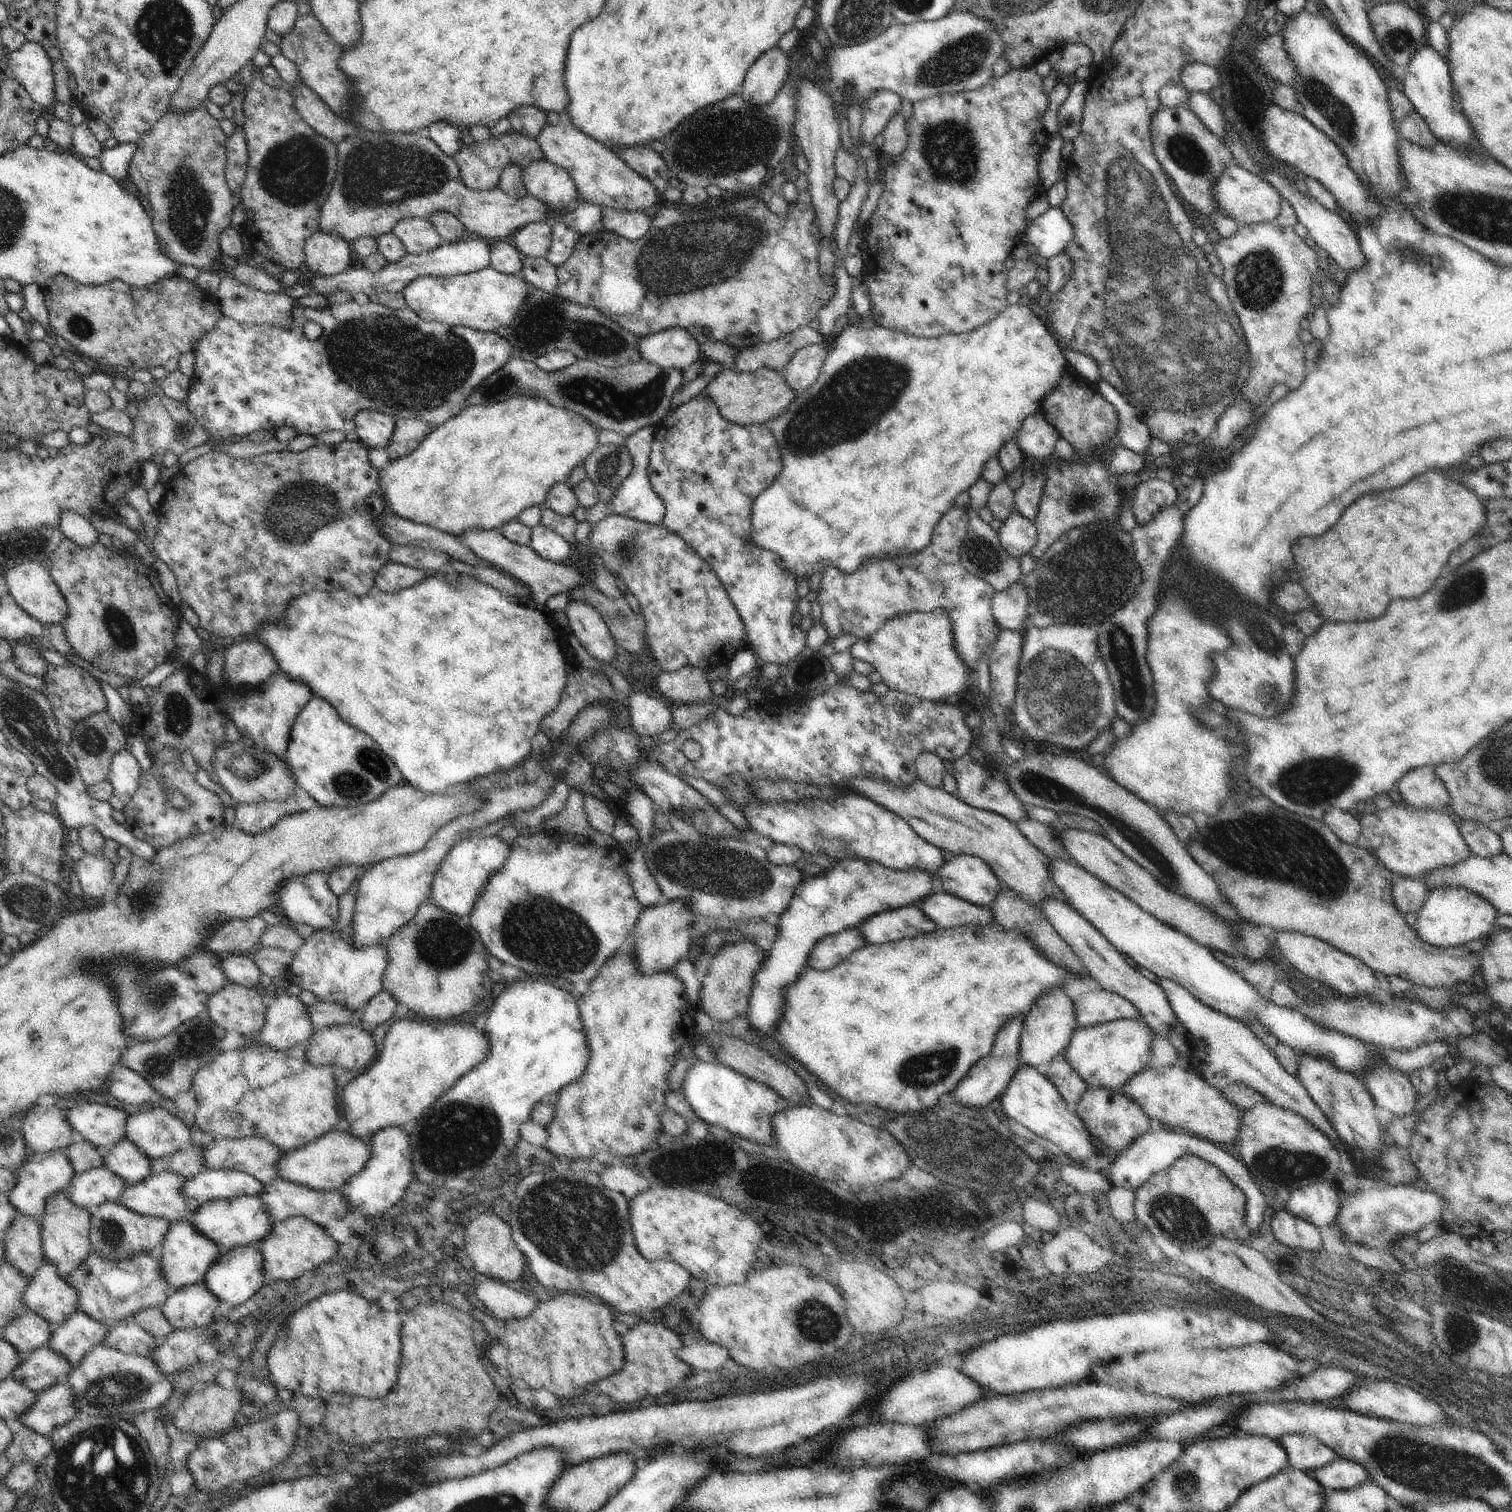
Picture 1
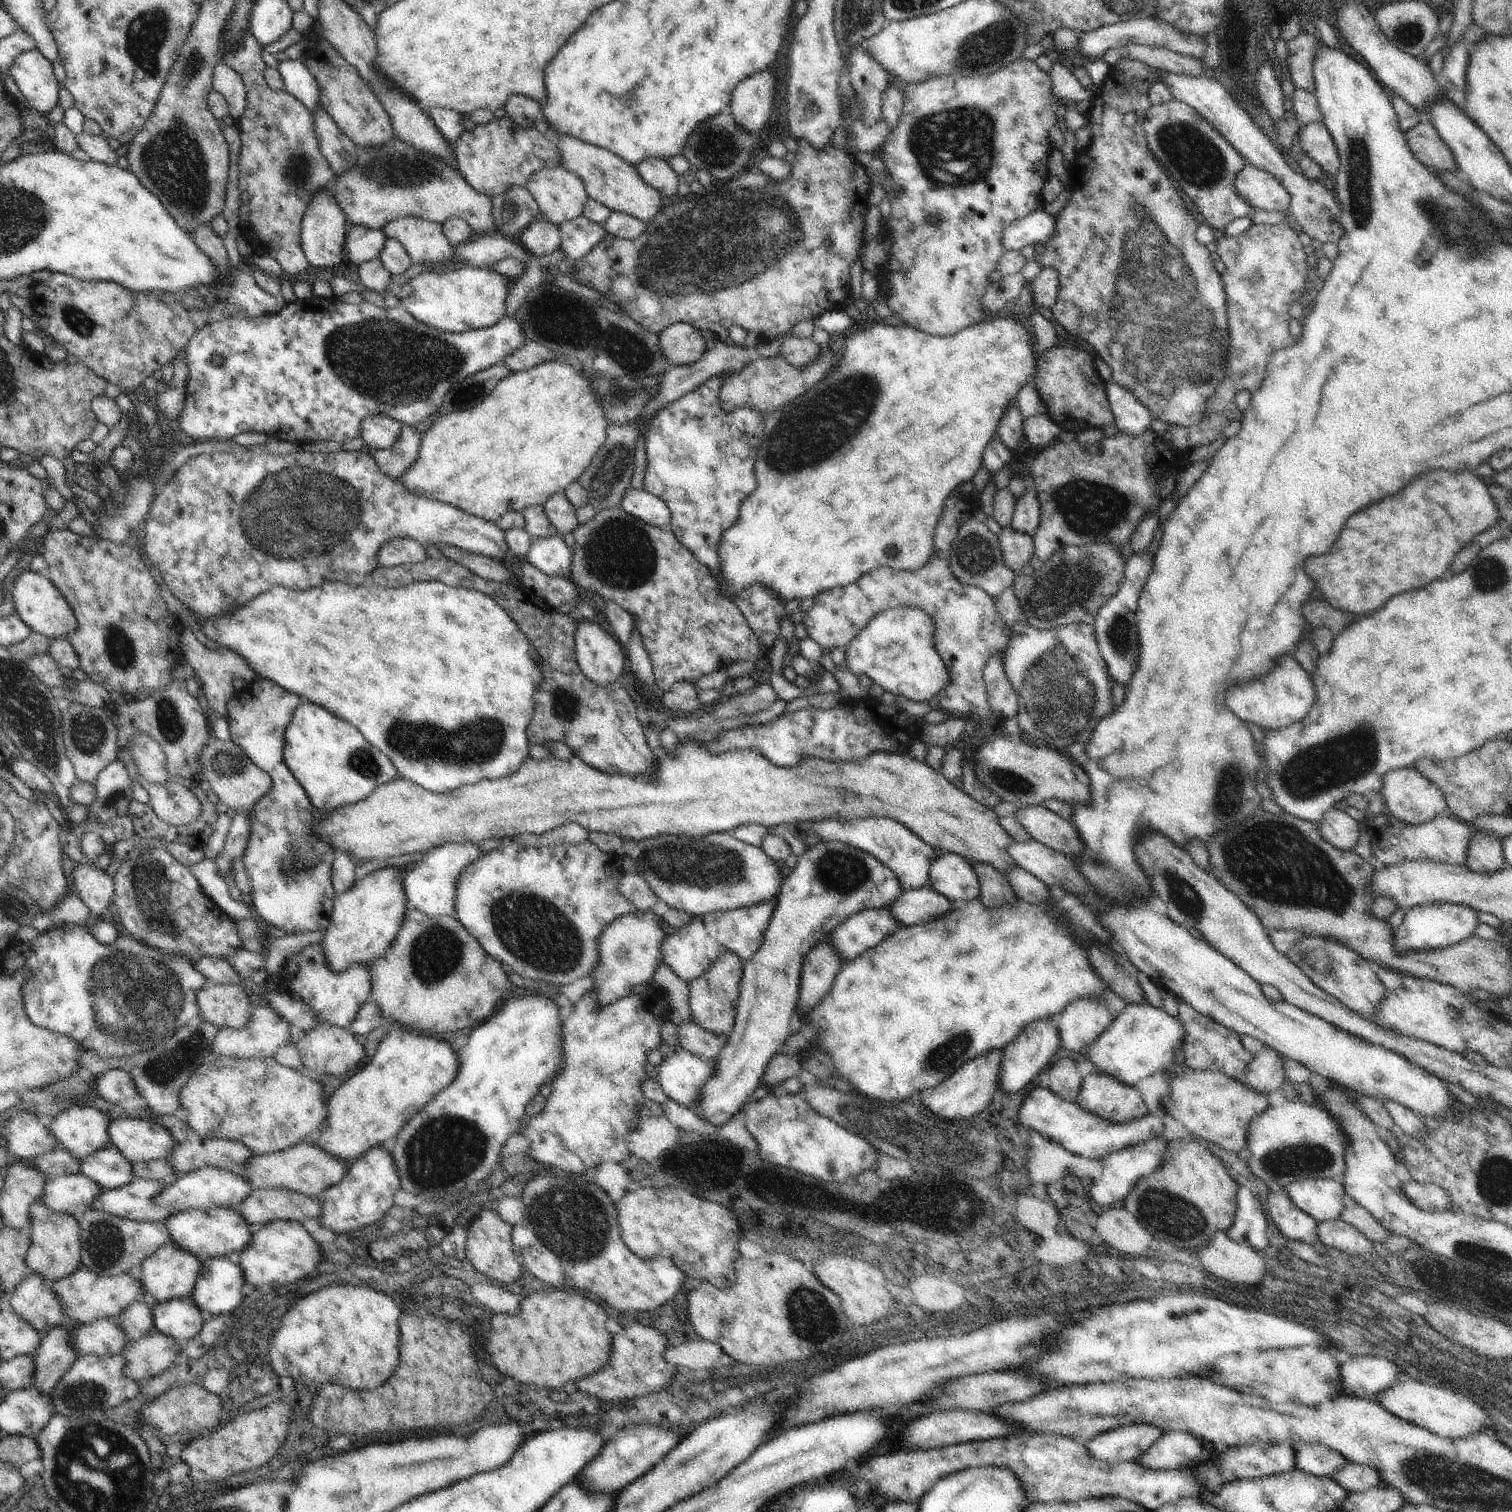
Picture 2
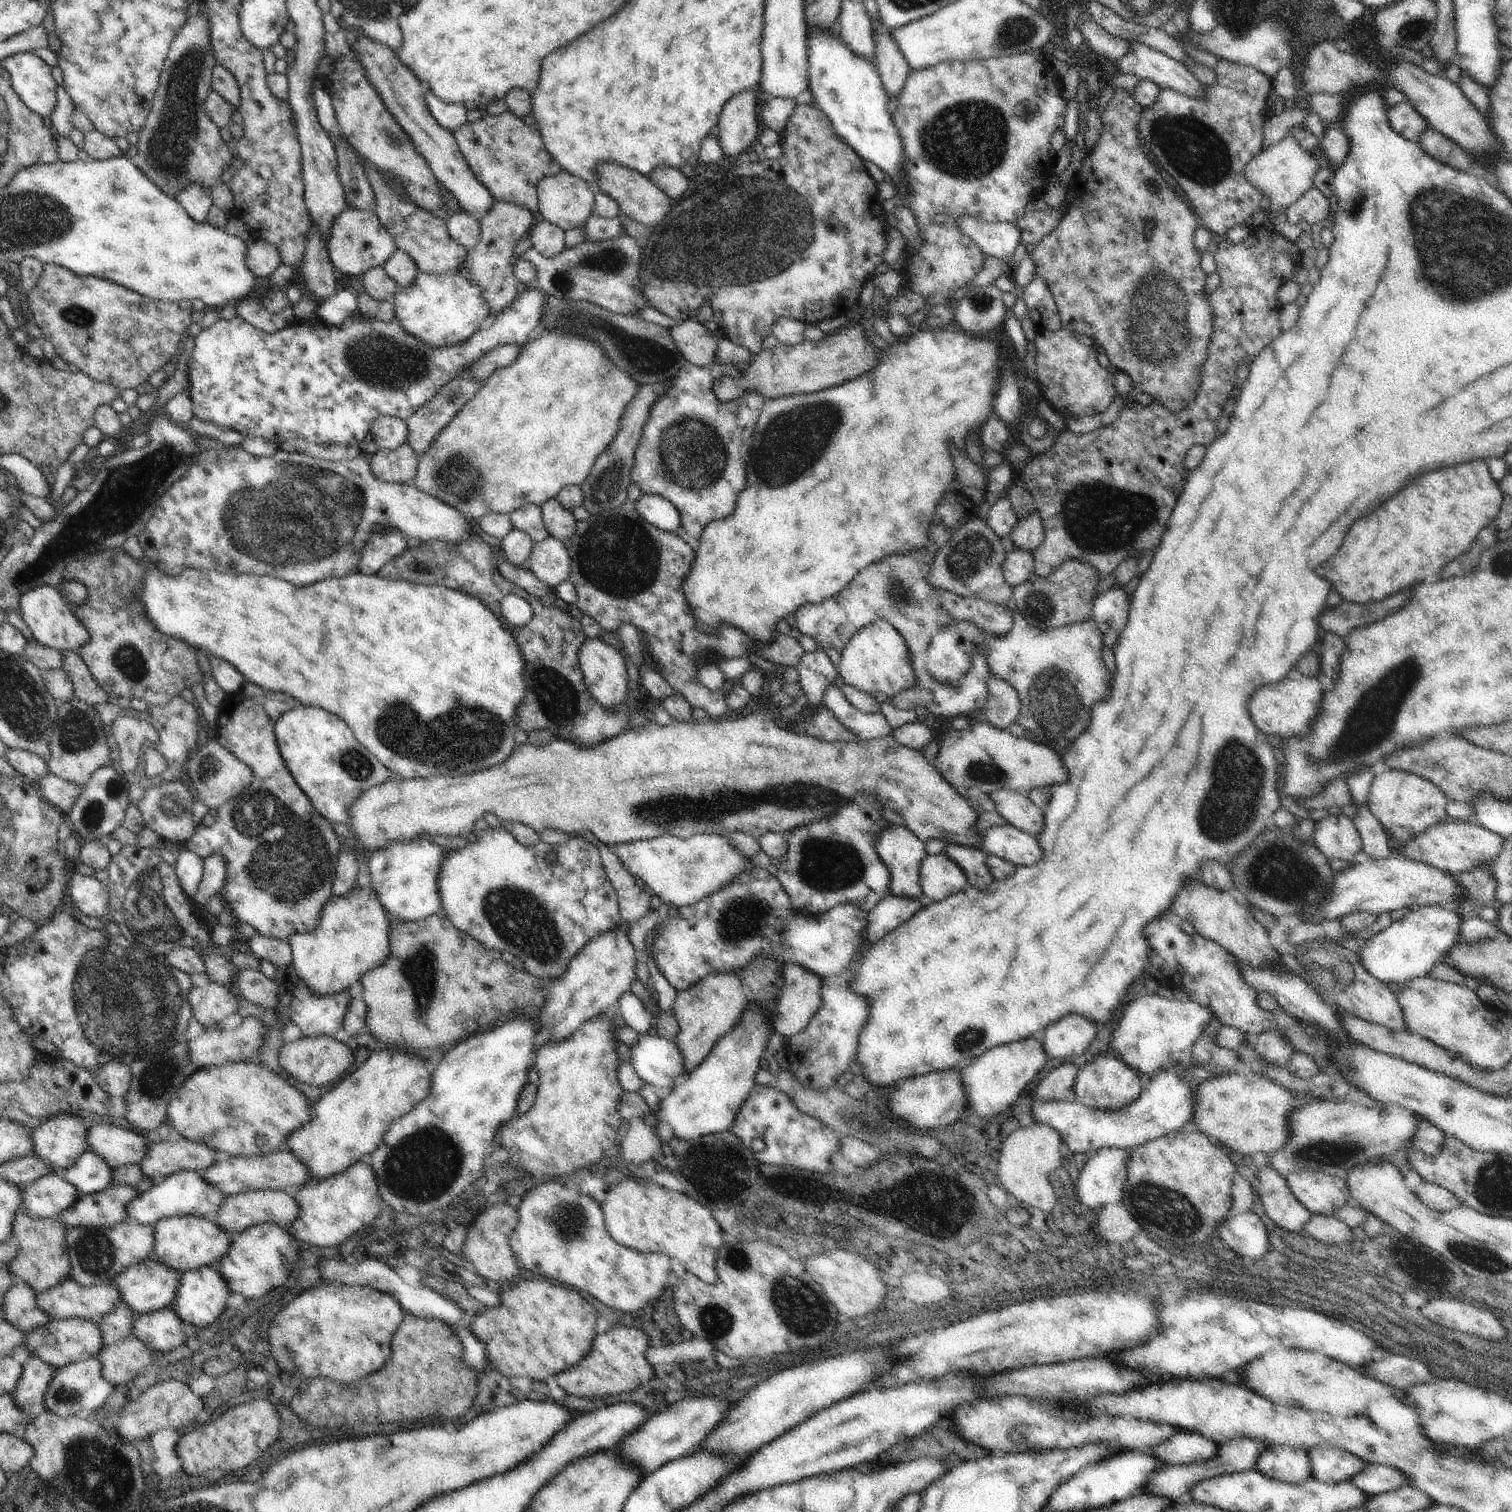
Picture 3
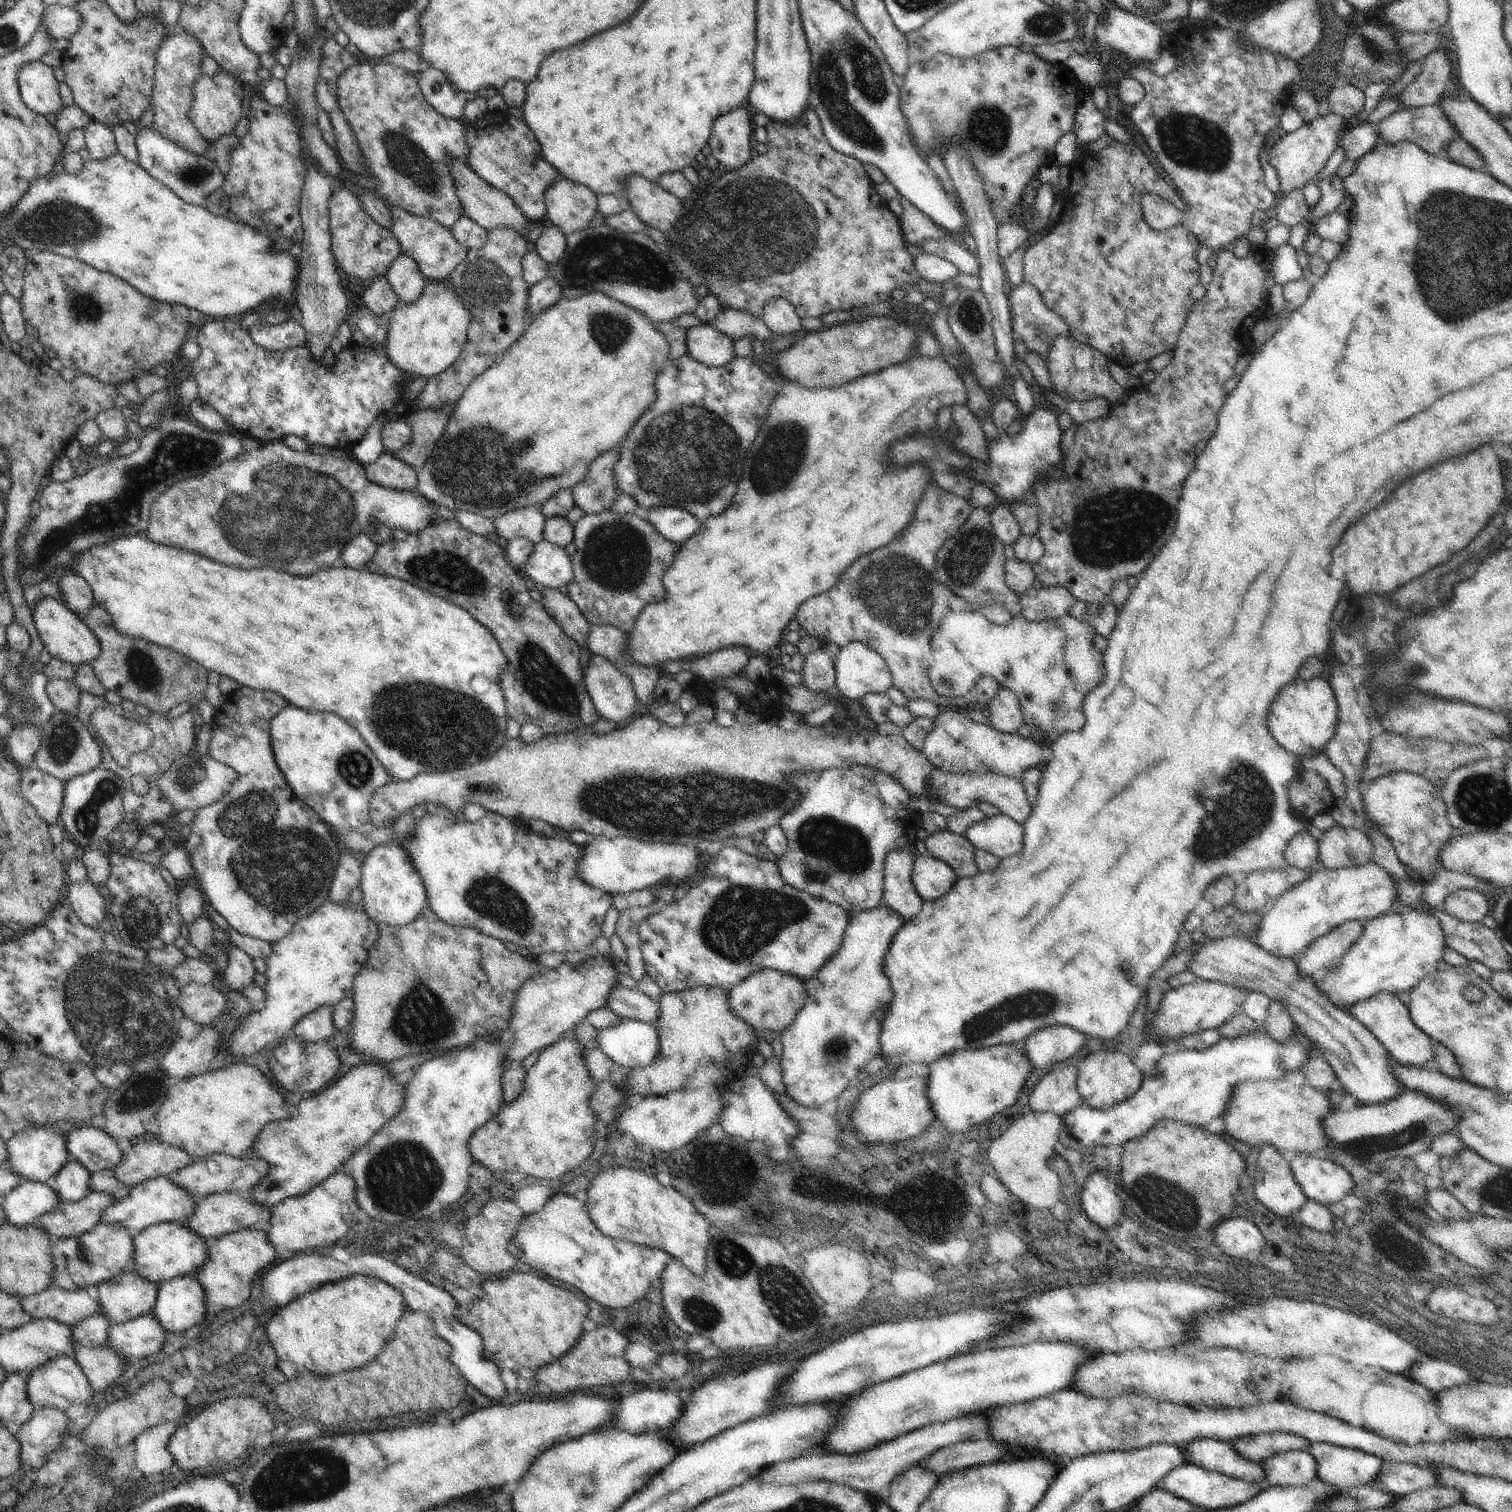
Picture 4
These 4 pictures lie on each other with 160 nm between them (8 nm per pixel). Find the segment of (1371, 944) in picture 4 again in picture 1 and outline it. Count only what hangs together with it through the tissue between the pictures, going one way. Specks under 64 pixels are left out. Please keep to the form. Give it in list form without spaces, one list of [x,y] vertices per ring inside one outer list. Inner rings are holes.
[[[1438,888],[1433,890],[1424,906],[1418,910],[1416,934],[1420,940],[1438,948],[1465,946],[1473,940],[1485,941],[1495,931],[1499,914],[1486,898],[1472,894],[1464,888]]]

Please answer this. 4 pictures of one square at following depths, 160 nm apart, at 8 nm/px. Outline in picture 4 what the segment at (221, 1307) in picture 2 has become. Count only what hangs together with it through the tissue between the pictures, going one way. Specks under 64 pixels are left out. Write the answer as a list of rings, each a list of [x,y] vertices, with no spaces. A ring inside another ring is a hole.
[[[197,1272],[190,1275],[177,1276],[172,1280],[163,1282],[159,1286],[159,1295],[152,1313],[157,1316],[160,1324],[170,1334],[186,1332],[189,1328],[199,1325],[206,1318],[205,1290],[197,1279]]]

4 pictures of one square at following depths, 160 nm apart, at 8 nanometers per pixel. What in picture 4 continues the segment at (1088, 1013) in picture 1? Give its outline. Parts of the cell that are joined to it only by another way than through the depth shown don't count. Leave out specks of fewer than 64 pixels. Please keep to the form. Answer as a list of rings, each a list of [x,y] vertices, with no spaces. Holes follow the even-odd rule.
[[[1054,1025],[1031,1034],[1024,1050],[1034,1068],[1044,1068],[1072,1058],[1085,1040],[1084,1033],[1071,1026]]]

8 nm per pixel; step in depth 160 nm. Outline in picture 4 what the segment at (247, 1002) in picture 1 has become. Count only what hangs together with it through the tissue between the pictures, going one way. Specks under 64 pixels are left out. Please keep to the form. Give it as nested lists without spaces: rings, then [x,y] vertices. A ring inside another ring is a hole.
[[[188,983],[180,989],[177,1005],[186,1017],[203,1026],[210,1027],[229,1008],[229,1000],[212,984]]]

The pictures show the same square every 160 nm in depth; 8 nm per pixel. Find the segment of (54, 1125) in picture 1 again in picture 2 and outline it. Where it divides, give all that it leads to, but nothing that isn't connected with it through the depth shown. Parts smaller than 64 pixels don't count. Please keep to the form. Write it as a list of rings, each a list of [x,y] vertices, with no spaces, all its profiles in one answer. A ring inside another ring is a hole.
[[[25,1110],[5,1122],[4,1138],[12,1161],[30,1161],[59,1147],[56,1136],[40,1123],[38,1116]]]

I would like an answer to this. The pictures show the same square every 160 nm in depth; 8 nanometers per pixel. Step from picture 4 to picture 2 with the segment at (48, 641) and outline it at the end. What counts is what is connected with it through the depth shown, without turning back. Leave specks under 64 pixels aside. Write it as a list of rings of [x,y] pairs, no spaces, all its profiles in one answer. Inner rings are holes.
[[[28,569],[24,574],[16,578],[14,589],[12,590],[12,600],[18,616],[24,624],[28,624],[30,629],[46,638],[56,640],[58,638],[69,638],[70,634],[78,628],[72,608],[64,599],[64,596],[52,585],[48,578],[44,578],[38,572]]]

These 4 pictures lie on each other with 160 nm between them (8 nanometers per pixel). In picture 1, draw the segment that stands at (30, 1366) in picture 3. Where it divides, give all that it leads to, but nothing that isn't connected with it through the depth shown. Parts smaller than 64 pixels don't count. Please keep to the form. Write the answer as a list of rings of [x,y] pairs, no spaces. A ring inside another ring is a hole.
[[[82,1311],[70,1314],[62,1324],[53,1327],[48,1340],[48,1348],[66,1356],[66,1360],[76,1367],[92,1350],[102,1345],[110,1332],[110,1323],[98,1322]]]

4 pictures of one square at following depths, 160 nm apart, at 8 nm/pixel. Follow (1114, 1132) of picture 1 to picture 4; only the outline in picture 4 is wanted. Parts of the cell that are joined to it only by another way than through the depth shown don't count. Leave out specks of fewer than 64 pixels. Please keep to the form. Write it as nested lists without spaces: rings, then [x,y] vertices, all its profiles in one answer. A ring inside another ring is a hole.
[[[1104,1051],[1088,1054],[1079,1069],[1077,1089],[1087,1105],[1106,1110],[1134,1096],[1140,1088],[1144,1073],[1134,1064],[1132,1057],[1122,1051]]]

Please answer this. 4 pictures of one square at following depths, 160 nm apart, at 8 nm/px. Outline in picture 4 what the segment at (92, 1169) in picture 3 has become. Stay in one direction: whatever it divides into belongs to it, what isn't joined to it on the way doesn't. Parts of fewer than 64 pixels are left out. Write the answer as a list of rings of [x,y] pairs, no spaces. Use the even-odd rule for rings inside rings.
[[[70,1159],[58,1174],[49,1181],[50,1186],[59,1194],[62,1203],[75,1203],[92,1193],[89,1183],[91,1173],[79,1160]]]

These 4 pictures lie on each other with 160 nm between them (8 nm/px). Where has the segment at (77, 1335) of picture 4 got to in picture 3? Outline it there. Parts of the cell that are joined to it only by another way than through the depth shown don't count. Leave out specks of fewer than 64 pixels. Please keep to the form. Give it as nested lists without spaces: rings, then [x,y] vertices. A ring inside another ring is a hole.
[[[126,1301],[117,1304],[113,1310],[98,1325],[103,1336],[104,1345],[113,1345],[126,1340],[133,1334],[133,1326],[137,1317]]]

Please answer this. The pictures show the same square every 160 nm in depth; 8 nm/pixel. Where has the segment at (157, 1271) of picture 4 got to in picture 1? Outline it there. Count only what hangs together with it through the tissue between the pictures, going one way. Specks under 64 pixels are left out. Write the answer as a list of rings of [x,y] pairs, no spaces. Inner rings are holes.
[[[258,1194],[236,1196],[232,1200],[210,1200],[192,1214],[191,1221],[200,1234],[204,1234],[212,1242],[216,1242],[216,1246],[220,1249],[220,1255],[224,1255],[232,1248],[244,1248],[244,1246],[254,1246],[254,1244],[260,1243],[273,1228],[270,1216],[266,1212],[266,1206]]]

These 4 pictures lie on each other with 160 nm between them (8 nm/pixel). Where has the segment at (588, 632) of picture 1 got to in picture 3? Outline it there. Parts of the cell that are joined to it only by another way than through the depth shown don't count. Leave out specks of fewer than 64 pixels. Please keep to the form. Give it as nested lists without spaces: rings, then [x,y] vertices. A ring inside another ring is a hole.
[[[600,635],[587,639],[578,649],[580,668],[583,672],[585,685],[590,689],[592,696],[607,709],[611,709],[620,703],[626,702],[628,692],[628,672],[624,664],[624,658],[618,648],[608,644]]]

